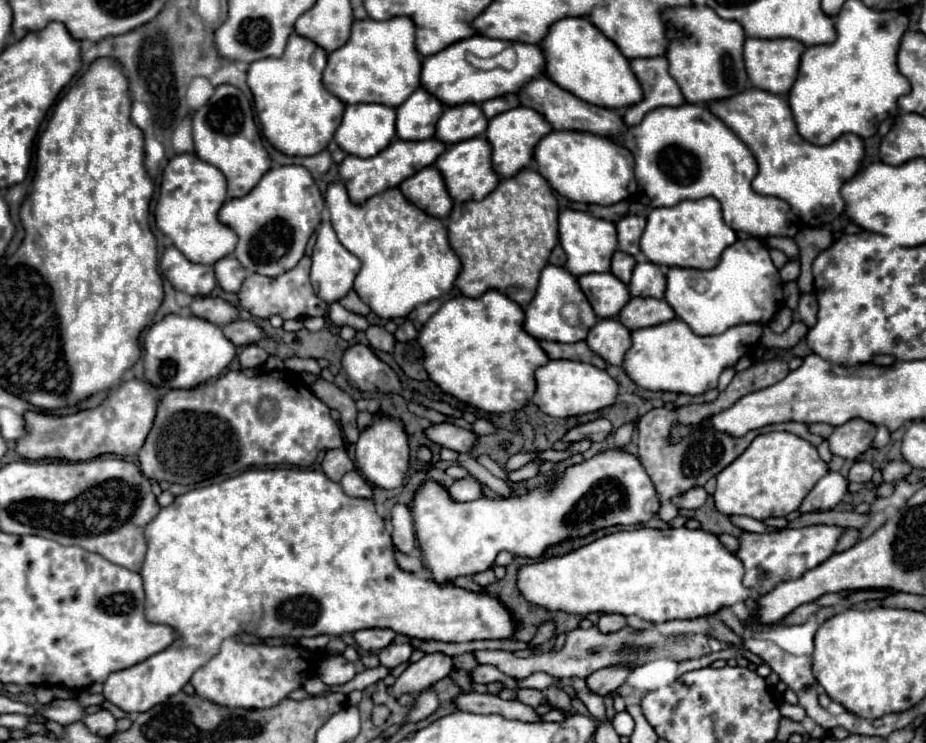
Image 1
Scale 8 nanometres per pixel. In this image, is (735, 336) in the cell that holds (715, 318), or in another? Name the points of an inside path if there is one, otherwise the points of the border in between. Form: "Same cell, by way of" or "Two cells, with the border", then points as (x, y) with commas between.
Two cells, with the border (676, 317), (686, 322), (687, 326), (697, 336), (722, 334), (731, 326), (741, 324), (757, 323), (763, 326)

